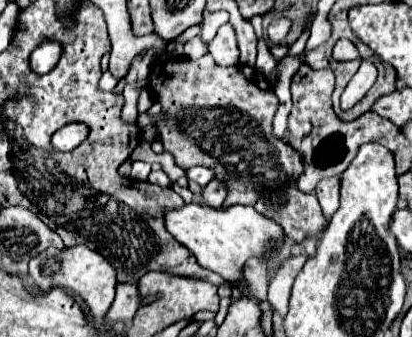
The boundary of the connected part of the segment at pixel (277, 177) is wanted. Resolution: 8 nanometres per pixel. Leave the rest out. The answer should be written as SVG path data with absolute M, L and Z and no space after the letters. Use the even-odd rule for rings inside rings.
M160 54L152 64L148 76L148 90L154 100L162 106L164 118L156 124L164 150L174 156L174 162L188 170L192 166L206 166L214 170L214 178L224 182L226 200L222 208L234 204L250 204L258 214L274 220L284 228L284 234L302 244L308 238L318 238L326 230L326 218L318 210L318 200L314 194L306 194L298 188L298 178L304 172L300 154L294 148L272 134L272 118L278 108L278 98L272 92L272 86L252 66L228 66L220 68L214 64L212 56L206 54L198 60L174 58L170 54ZM234 134L242 134L242 140L232 140Z

